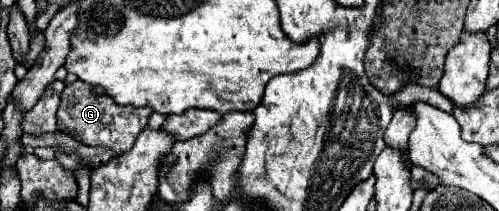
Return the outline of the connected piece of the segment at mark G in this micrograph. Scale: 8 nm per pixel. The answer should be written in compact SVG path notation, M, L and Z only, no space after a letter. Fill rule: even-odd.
M76 80L64 88L60 94L60 106L58 106L58 130L66 134L74 134L78 140L82 140L88 146L104 146L114 150L116 154L128 152L138 134L146 128L148 118L152 110L150 108L134 108L134 106L118 106L108 98L108 94L92 94L84 82Z

